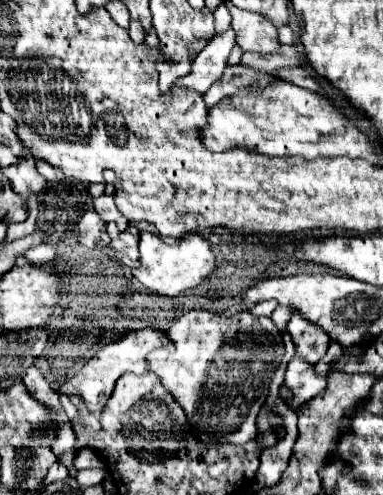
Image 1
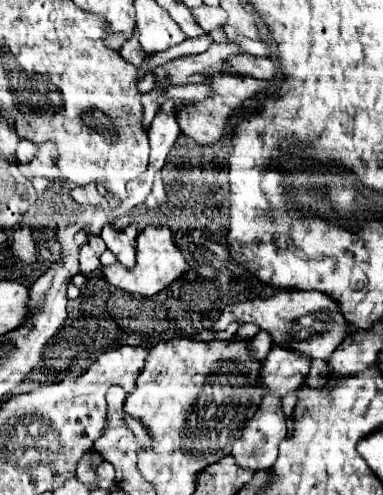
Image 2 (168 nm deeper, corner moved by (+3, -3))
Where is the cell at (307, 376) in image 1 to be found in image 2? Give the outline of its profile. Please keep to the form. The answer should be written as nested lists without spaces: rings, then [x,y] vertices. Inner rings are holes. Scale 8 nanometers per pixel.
[[[265,395],[255,417],[251,417],[247,425],[247,433],[233,445],[231,453],[241,467],[265,469],[275,463],[277,447],[285,435],[287,427],[281,397]]]

